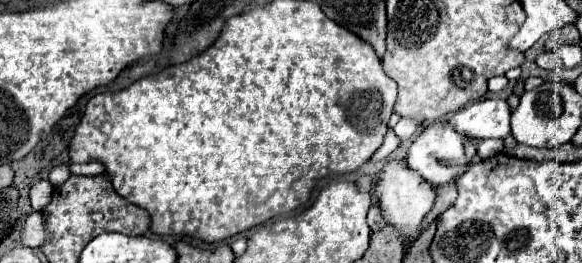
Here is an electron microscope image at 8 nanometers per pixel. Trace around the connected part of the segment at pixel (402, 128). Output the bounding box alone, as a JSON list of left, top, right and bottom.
[393,119,419,141]

